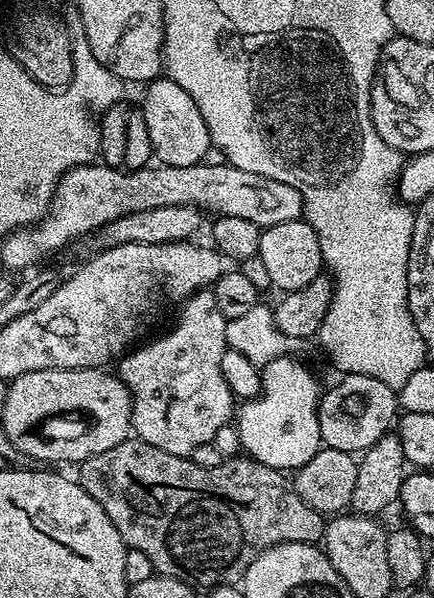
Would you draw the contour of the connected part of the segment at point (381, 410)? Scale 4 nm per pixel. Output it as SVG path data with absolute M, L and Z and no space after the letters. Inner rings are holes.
M351 372L323 395L315 418L320 423L323 446L358 455L389 432L399 411L399 394L395 388L378 378Z

